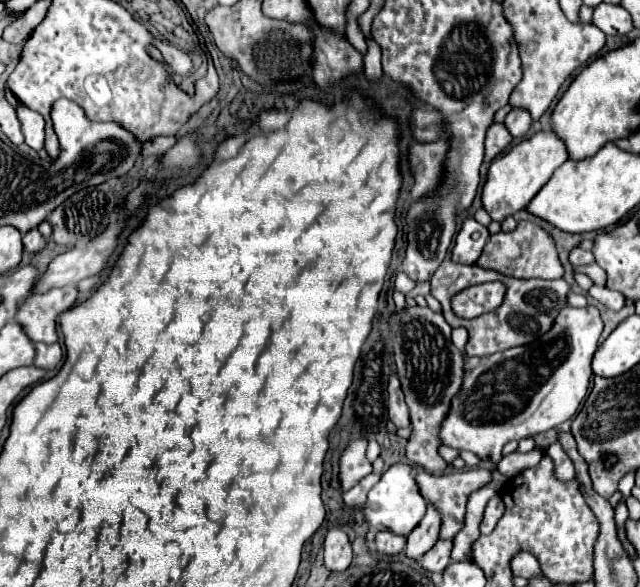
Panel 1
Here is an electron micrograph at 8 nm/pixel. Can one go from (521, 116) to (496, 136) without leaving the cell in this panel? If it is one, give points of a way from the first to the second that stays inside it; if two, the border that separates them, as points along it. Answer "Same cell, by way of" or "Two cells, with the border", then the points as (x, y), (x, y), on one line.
Two cells, with the border (514, 108), (505, 117), (504, 124), (515, 140)

